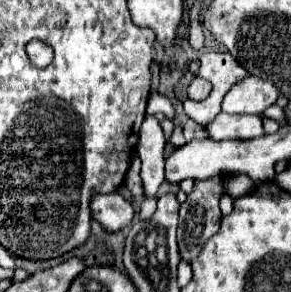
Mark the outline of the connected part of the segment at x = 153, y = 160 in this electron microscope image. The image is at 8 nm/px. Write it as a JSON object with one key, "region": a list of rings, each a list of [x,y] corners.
{"region":[[[148,115],[140,129],[140,139],[136,145],[136,153],[142,161],[142,185],[144,197],[152,199],[158,193],[158,187],[164,181],[164,147],[166,139],[162,135],[162,127],[156,117]]]}

